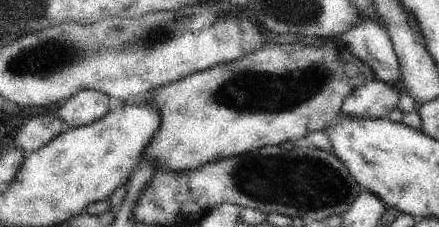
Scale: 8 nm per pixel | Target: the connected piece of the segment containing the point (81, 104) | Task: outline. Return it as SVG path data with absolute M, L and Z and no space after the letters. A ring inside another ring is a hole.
M82 90L62 102L59 118L72 129L93 124L109 112L109 97L103 92Z

